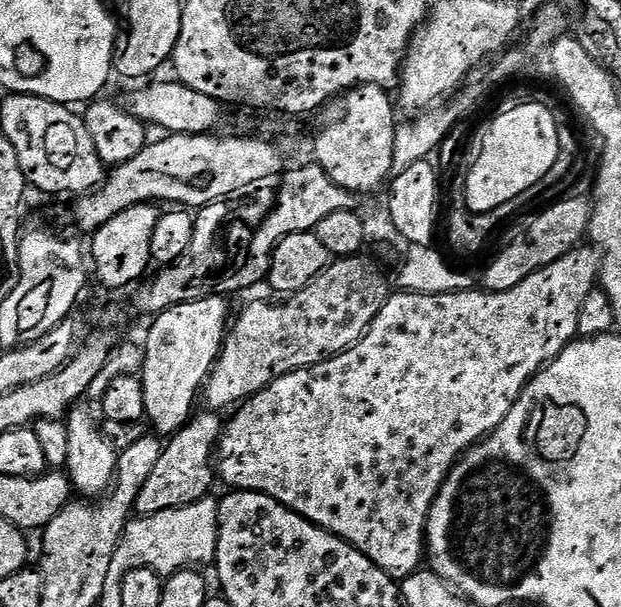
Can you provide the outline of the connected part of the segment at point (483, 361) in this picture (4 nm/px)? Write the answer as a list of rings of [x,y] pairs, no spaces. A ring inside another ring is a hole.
[[[578,246],[573,248],[567,254],[563,254],[563,258],[559,258],[555,262],[551,262],[547,266],[540,268],[535,274],[531,274],[527,278],[523,278],[523,282],[519,282],[519,286],[515,286],[511,290],[503,290],[502,292],[487,292],[484,290],[466,290],[464,292],[444,292],[443,294],[435,294],[434,296],[424,296],[421,292],[407,292],[404,290],[390,295],[389,301],[383,306],[383,310],[379,310],[379,314],[375,318],[375,322],[371,322],[369,331],[361,337],[357,343],[352,344],[345,352],[340,352],[338,356],[332,356],[329,360],[319,362],[310,368],[300,368],[291,374],[283,374],[278,380],[272,380],[270,384],[262,390],[250,396],[248,400],[244,401],[232,413],[233,421],[224,425],[221,442],[217,446],[215,453],[215,468],[221,476],[230,485],[228,486],[233,490],[244,490],[246,492],[262,492],[271,498],[275,498],[280,504],[285,504],[293,512],[298,512],[303,518],[307,518],[312,524],[317,524],[321,528],[325,528],[329,532],[334,532],[341,540],[345,540],[352,548],[357,548],[366,556],[371,562],[375,562],[375,566],[379,566],[385,573],[392,579],[398,582],[406,580],[412,572],[418,571],[422,567],[423,561],[427,556],[427,545],[425,542],[425,527],[429,521],[429,511],[435,502],[435,498],[439,494],[439,490],[443,486],[443,482],[449,477],[449,472],[453,469],[453,465],[473,447],[474,444],[481,443],[487,436],[491,436],[493,431],[501,425],[503,418],[507,418],[507,414],[511,410],[511,406],[515,406],[515,402],[523,394],[523,390],[529,385],[530,380],[541,371],[545,365],[550,364],[564,348],[573,343],[575,337],[578,335],[577,327],[579,326],[579,310],[583,306],[583,301],[587,299],[587,294],[591,294],[593,288],[598,287],[599,277],[601,275],[601,253],[596,247]]]

